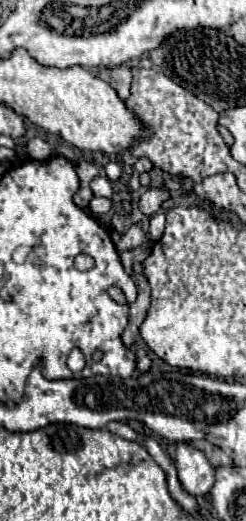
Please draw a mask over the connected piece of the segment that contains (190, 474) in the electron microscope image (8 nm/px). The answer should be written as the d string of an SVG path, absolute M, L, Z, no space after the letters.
M178 443L176 449L176 469L180 485L186 493L194 497L206 495L214 485L214 467L208 463L206 455L196 447Z

